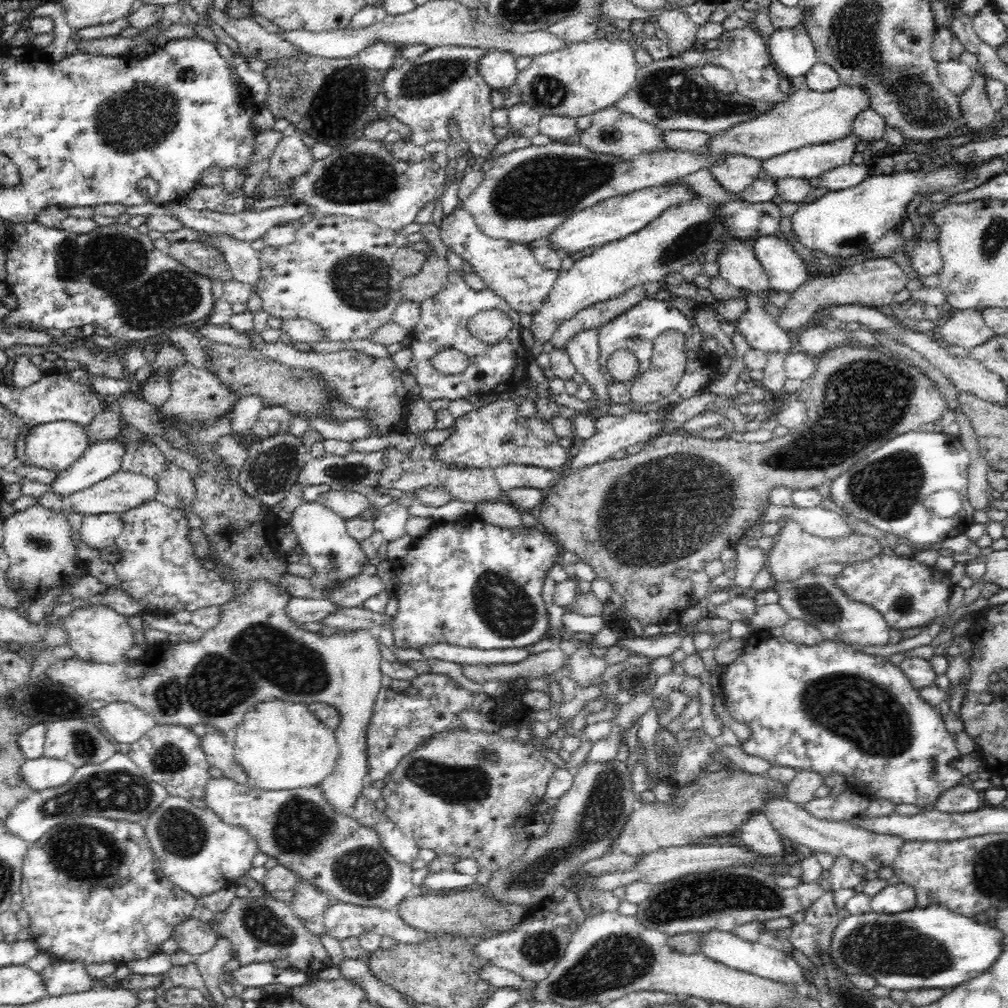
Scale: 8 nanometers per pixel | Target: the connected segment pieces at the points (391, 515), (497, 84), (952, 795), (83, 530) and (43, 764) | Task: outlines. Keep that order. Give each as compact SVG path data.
M393 501L380 508L379 517L373 521L375 530L383 534L385 541L398 540L406 534L405 524L409 516L406 501Z
M492 51L480 60L478 69L493 89L510 88L519 76L515 60L510 52Z
M963 782L940 794L939 798L935 800L934 806L939 811L965 813L981 809L986 805L980 800L976 789L970 787L970 784Z
M121 513L84 515L79 534L90 548L101 550L114 544L122 532Z
M42 756L36 760L24 760L20 777L30 790L41 791L66 784L76 769L69 762Z

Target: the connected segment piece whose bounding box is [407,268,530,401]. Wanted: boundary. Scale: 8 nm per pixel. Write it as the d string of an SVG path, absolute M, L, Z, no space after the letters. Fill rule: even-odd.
M452 268L448 278L444 282L444 288L420 303L421 315L418 324L410 332L409 348L412 358L407 367L408 371L416 378L420 387L420 397L424 400L466 399L470 395L479 394L500 395L516 390L517 386L527 377L528 364L530 362L529 349L524 346L520 337L520 313L512 310L512 307L490 290L476 291L472 284L468 284L468 276L460 268ZM482 309L500 309L512 319L512 330L504 340L496 342L496 345L486 344L472 336L468 331L468 320L474 313ZM446 349L456 349L465 352L469 356L469 363L464 372L455 375L438 372L431 363L432 357Z

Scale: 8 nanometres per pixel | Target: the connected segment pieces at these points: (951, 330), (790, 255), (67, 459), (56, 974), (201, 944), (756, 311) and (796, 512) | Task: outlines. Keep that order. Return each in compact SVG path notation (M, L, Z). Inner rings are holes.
M964 309L956 311L952 316L942 320L944 325L940 327L939 332L935 332L935 336L945 346L950 348L964 348L968 351L975 346L992 341L995 332L984 322L982 311L979 309Z
M779 234L757 237L750 248L766 271L771 292L793 293L813 274Z
M56 421L26 429L25 454L30 465L40 468L66 470L88 446L86 430L76 423Z
M57 960L40 972L46 979L46 991L50 996L87 991L94 988L94 978L80 962Z
M192 917L177 924L172 937L177 942L178 950L188 952L193 958L212 950L218 940L218 935L212 931L210 924Z
M750 293L747 297L747 309L738 320L733 321L736 332L740 332L752 349L765 353L780 352L786 356L791 353L790 335L776 324L776 317L770 315L760 293Z
M770 504L768 512L760 517L759 523L764 525L770 522L782 522L788 518L800 523L804 531L823 539L838 539L857 534L840 515L821 506L804 508L802 505L781 507Z

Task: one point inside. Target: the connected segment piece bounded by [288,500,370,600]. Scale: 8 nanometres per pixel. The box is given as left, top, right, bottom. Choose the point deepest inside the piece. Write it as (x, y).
(337, 557)

